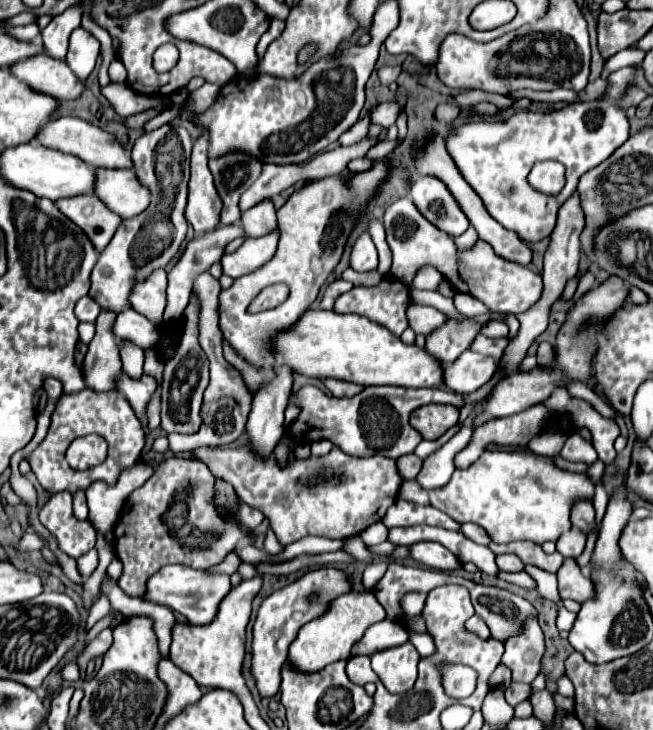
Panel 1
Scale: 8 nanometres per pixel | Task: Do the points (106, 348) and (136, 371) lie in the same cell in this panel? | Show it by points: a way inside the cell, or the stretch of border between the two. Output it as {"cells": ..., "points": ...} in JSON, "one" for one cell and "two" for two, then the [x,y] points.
{"cells":"two","points":[[117,341],[119,346],[120,360],[123,364],[123,371]]}

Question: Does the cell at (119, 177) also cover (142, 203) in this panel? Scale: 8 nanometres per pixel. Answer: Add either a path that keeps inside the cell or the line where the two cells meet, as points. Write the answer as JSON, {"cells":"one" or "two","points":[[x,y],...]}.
{"cells":"one","points":[[129,192]]}

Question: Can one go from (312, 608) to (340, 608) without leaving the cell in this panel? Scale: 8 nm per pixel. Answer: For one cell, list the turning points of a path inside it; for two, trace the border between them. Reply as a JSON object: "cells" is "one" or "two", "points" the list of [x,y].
{"cells":"two","points":[[298,632],[304,624],[322,617],[322,614],[326,613],[328,606],[334,601],[334,598],[337,598],[340,594],[350,593],[351,589]]}

